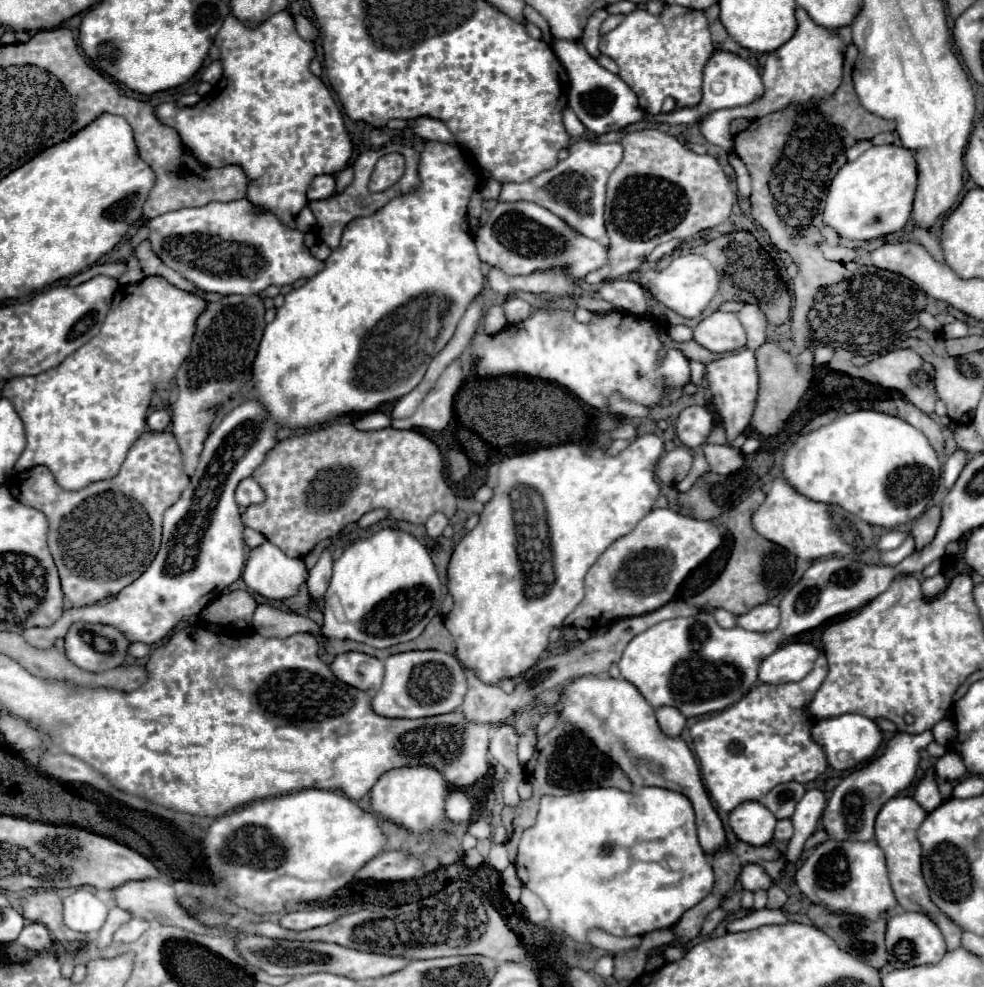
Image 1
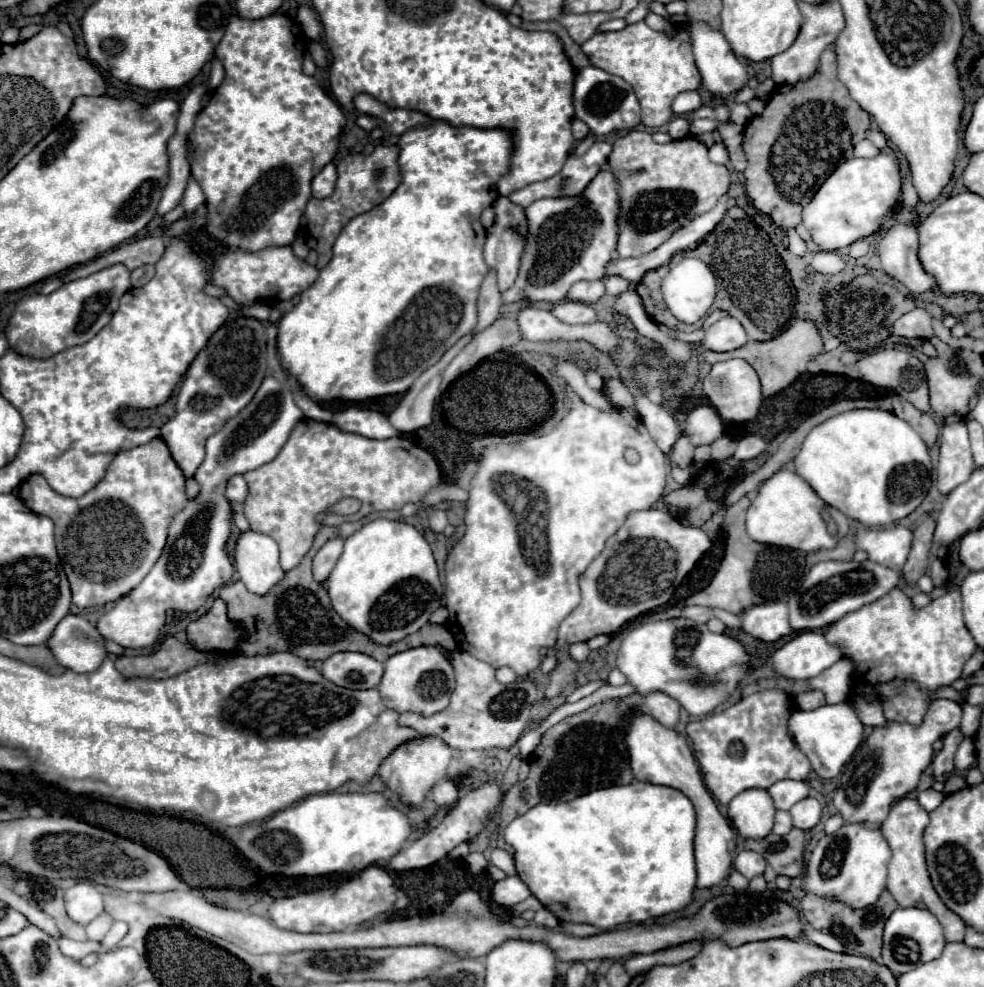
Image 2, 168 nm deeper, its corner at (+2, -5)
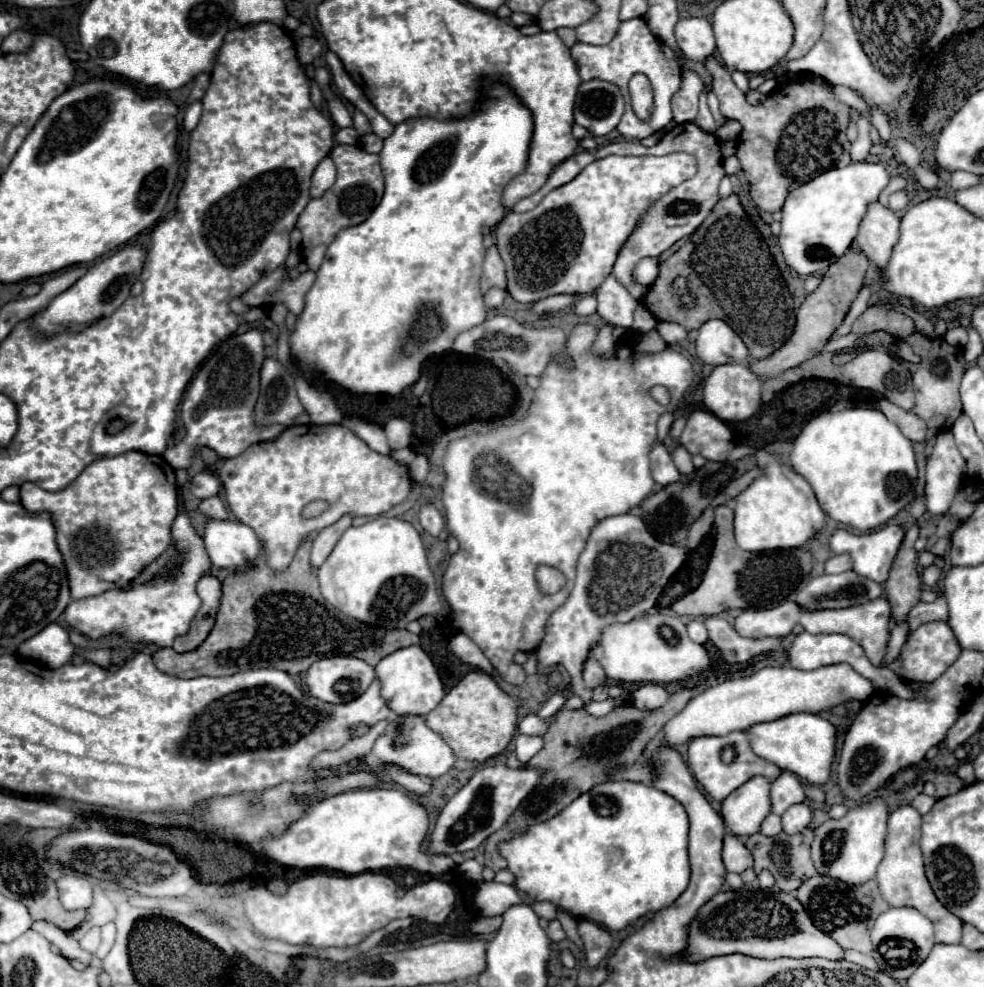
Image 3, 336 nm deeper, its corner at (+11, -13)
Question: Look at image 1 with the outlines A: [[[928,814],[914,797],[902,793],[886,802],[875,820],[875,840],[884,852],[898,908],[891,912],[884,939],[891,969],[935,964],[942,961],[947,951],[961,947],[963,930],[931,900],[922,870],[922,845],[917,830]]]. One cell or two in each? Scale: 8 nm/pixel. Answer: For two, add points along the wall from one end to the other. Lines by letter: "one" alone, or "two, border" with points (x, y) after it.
A: two, border (897, 909), (926, 913), (941, 932), (947, 950)

